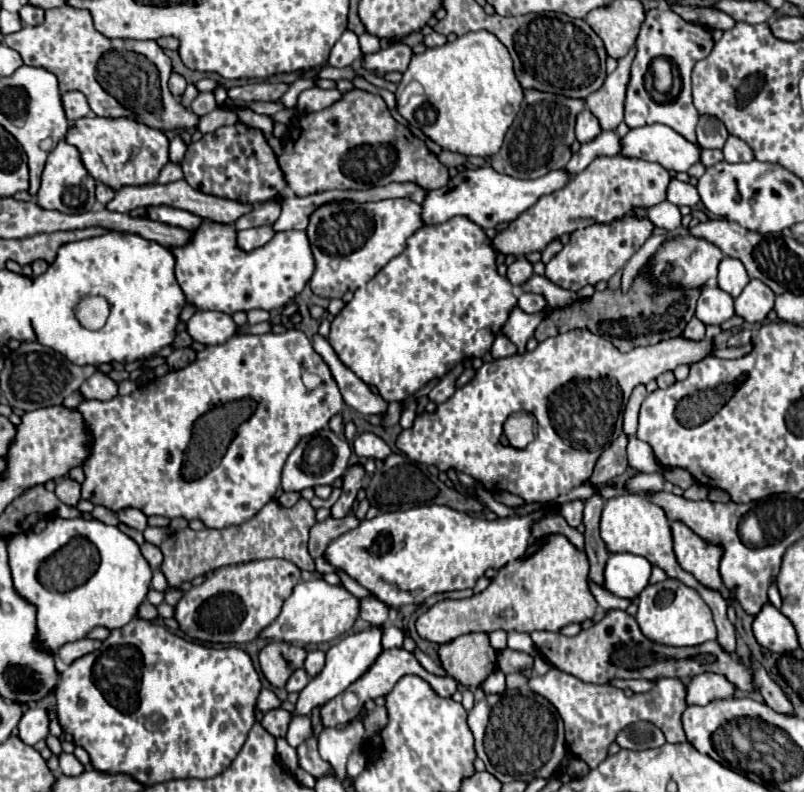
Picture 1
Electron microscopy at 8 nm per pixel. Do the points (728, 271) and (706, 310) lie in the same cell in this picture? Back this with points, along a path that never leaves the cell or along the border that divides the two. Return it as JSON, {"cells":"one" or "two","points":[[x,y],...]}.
{"cells":"two","points":[[715,283],[719,285],[719,288],[721,288],[721,290],[724,290],[725,292],[728,292],[731,296],[733,296],[734,299]]}

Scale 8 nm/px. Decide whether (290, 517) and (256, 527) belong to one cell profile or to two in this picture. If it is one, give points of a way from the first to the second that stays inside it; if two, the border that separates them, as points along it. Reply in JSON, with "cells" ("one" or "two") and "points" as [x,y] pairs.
{"cells":"one","points":[[272,515]]}

